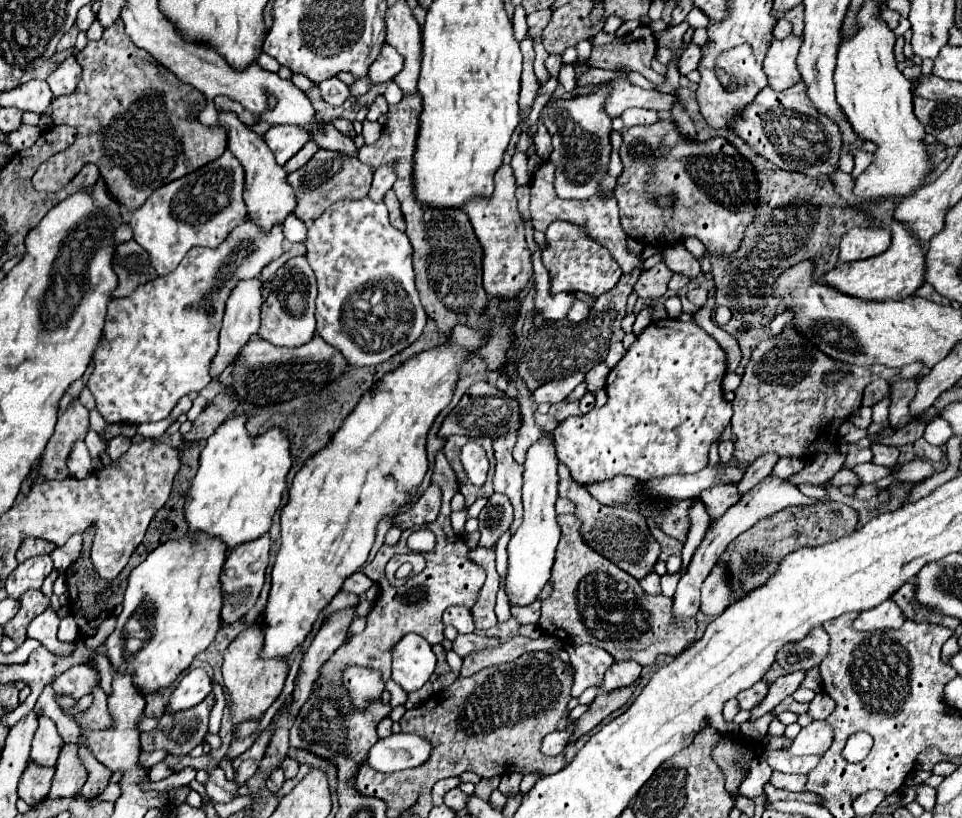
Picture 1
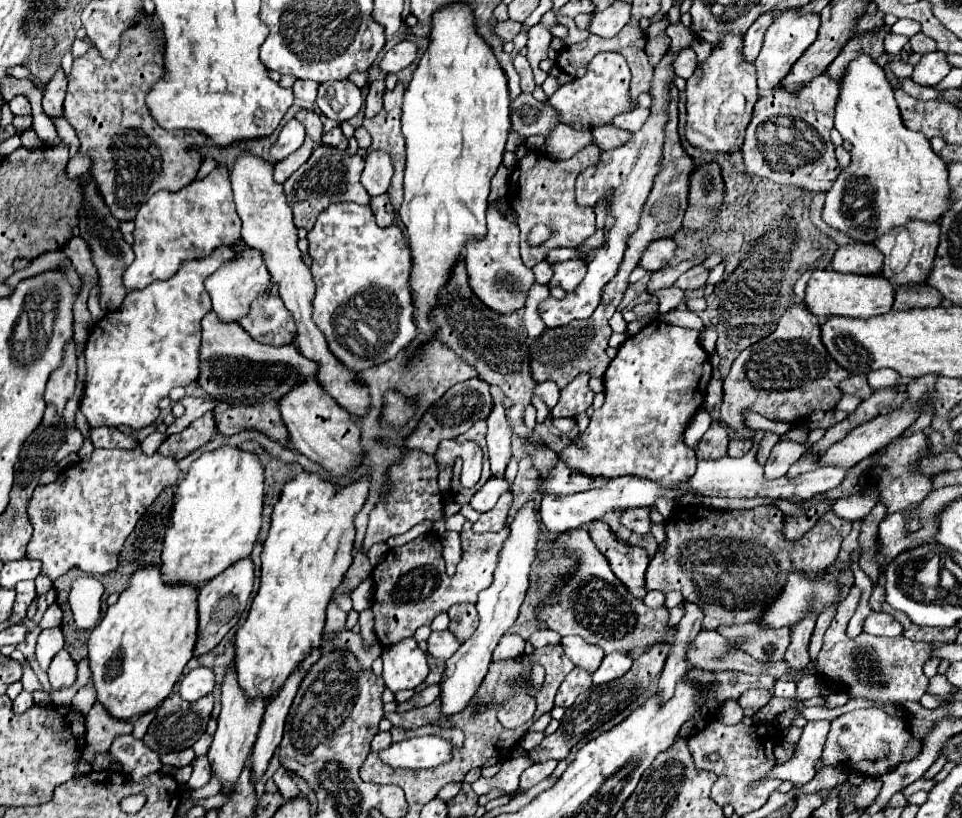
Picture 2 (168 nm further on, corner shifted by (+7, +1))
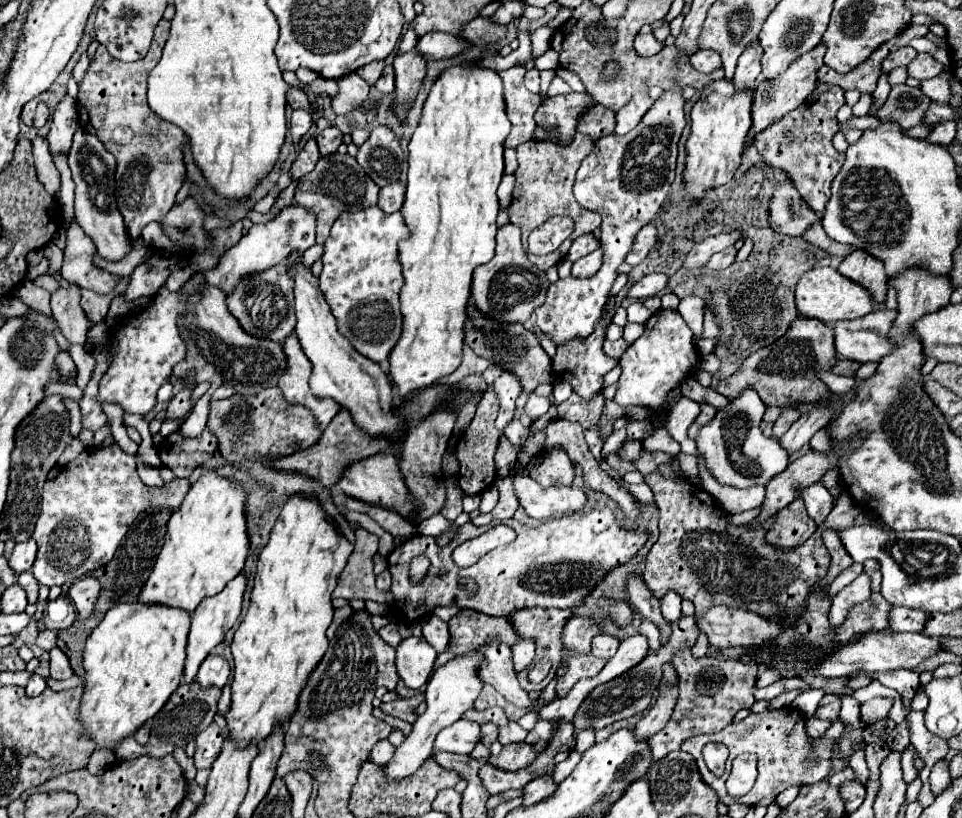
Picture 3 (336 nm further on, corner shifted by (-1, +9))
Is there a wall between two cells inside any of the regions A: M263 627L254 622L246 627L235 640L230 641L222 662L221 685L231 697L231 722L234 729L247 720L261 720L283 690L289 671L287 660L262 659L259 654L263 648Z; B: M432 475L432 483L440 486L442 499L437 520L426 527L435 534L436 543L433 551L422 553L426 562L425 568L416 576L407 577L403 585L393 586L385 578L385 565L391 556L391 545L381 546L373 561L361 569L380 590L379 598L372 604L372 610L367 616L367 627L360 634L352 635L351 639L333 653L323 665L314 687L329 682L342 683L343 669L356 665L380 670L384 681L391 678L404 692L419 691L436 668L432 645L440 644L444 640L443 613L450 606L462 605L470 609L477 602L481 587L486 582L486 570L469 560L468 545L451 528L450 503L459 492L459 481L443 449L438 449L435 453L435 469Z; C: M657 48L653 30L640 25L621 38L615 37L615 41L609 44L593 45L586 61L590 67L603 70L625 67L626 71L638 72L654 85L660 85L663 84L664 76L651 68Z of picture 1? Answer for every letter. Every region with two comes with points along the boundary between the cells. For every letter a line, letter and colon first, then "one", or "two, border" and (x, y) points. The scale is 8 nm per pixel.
A: one
B: two, border (431, 645), (417, 633), (411, 632), (403, 636), (391, 649), (390, 677)
C: one

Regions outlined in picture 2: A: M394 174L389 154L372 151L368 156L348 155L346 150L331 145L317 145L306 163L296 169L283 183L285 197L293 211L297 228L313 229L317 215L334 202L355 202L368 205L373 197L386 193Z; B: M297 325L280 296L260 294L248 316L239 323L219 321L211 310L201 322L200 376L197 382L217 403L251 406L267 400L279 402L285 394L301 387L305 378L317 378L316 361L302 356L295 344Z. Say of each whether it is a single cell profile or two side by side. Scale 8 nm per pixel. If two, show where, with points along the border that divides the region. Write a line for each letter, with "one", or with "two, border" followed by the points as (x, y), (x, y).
A: two, border (365, 158), (360, 181), (365, 191), (371, 197)
B: two, border (239, 323), (253, 338), (260, 342), (272, 345), (294, 342)

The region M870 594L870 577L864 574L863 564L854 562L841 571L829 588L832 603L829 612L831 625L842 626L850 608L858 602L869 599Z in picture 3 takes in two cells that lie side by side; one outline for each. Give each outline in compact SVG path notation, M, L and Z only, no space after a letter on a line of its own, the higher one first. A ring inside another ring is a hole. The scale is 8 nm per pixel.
M854 562L848 568L841 571L836 577L835 581L830 585L829 598L833 598L838 594L841 589L844 589L846 585L852 583L856 577L859 577L863 573L863 564Z
M864 572L841 589L835 597L831 598L831 609L829 612L829 621L834 627L843 625L847 613L856 603L870 598L871 582L870 577Z

